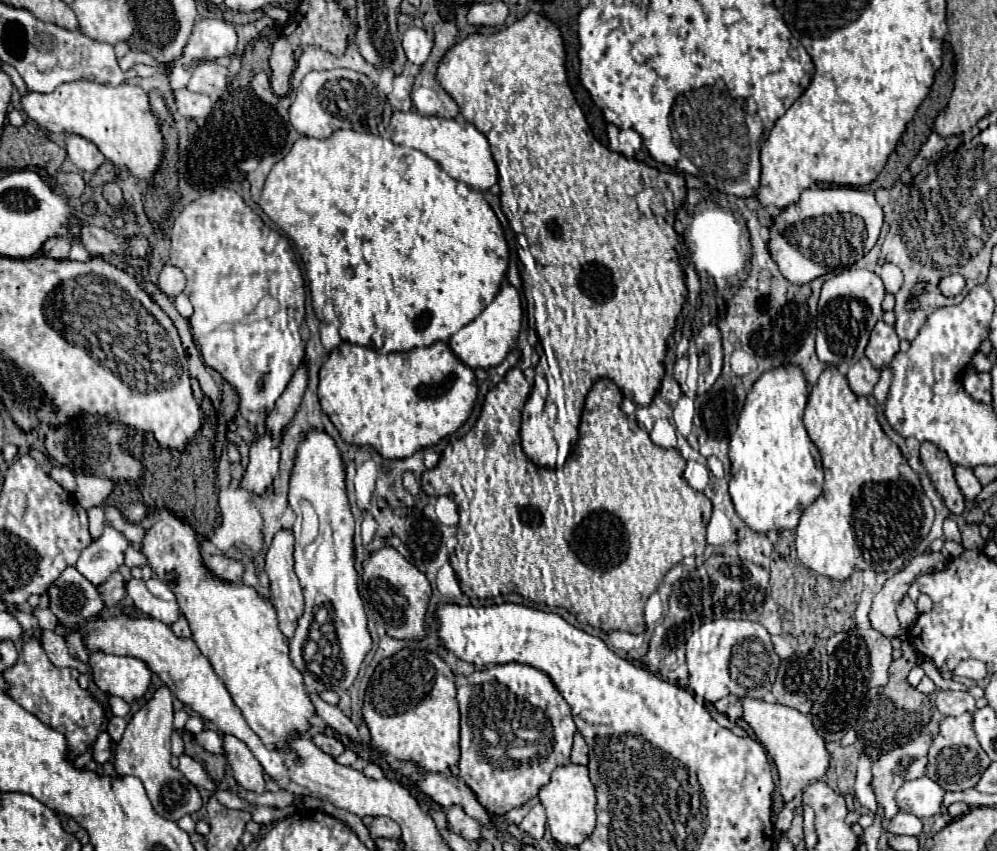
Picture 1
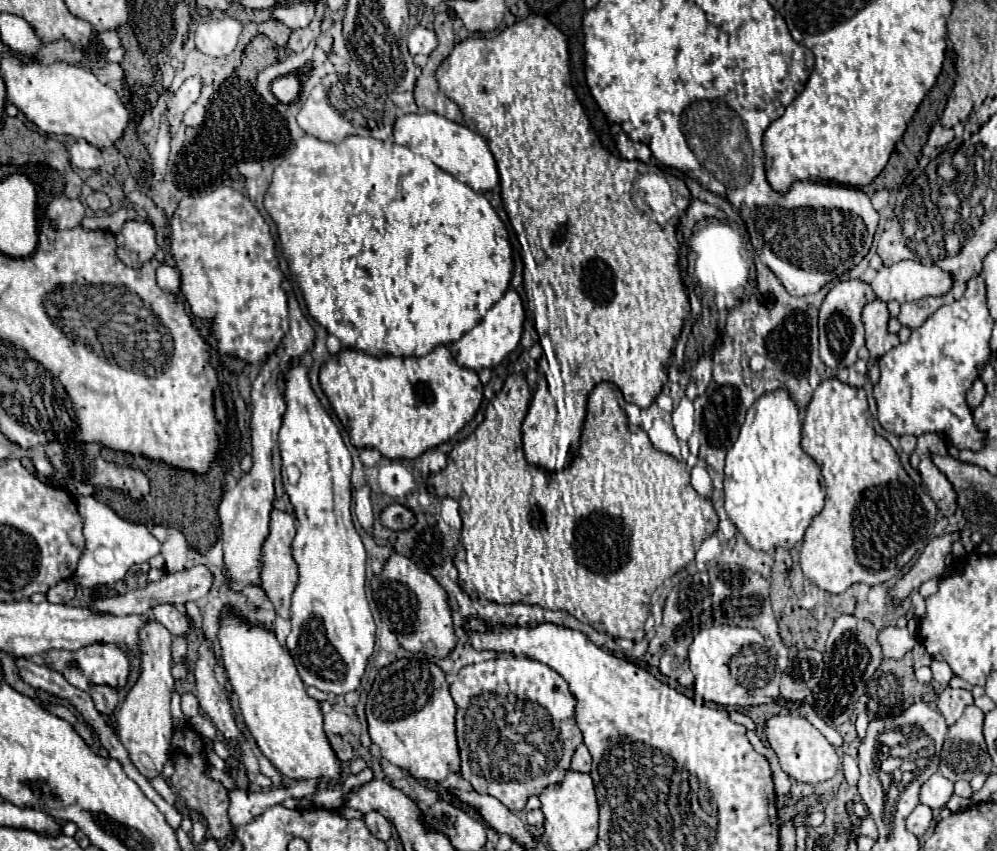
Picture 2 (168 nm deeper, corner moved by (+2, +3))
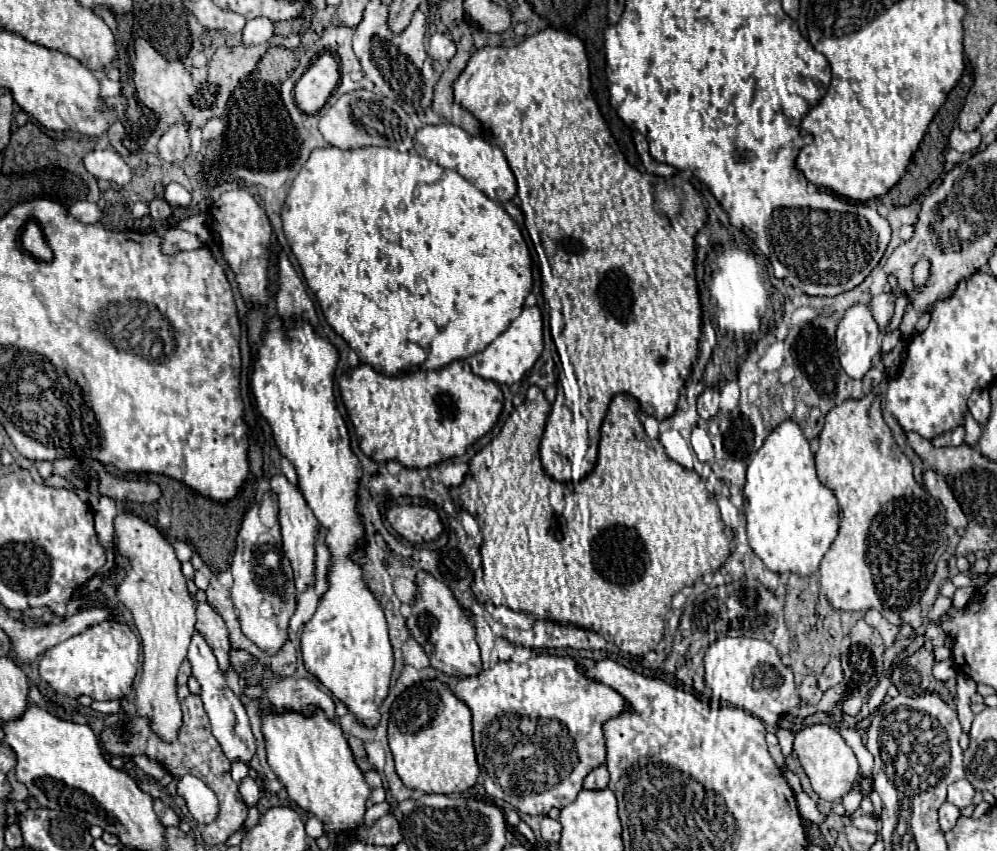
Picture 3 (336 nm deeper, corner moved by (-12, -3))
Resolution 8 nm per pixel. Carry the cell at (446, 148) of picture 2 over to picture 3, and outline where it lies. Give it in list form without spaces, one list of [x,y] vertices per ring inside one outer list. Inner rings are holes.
[[[443,123],[443,125],[425,125],[423,129],[419,129],[413,137],[413,145],[415,151],[431,161],[437,161],[441,167],[445,169],[453,169],[457,171],[461,177],[465,177],[469,183],[473,183],[479,191],[483,191],[489,199],[499,201],[499,203],[507,203],[513,199],[513,195],[517,193],[517,183],[515,183],[515,175],[507,165],[507,159],[503,155],[503,151],[499,147],[489,145],[487,141],[483,141],[481,137],[473,137],[467,131],[463,131],[461,127],[453,125],[453,123]]]

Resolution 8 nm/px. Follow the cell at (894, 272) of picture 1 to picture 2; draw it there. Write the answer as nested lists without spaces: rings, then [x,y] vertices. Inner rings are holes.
[[[899,261],[881,267],[873,279],[873,291],[881,301],[917,301],[923,295],[941,297],[953,287],[953,273],[937,269],[937,265],[923,265],[917,261]]]

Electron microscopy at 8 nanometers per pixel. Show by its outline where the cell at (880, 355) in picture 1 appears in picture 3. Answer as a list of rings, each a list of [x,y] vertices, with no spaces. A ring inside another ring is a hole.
[[[883,291],[879,295],[875,295],[871,301],[869,301],[869,307],[871,307],[871,315],[873,319],[877,321],[877,325],[881,327],[881,331],[885,331],[885,325],[889,323],[891,315],[893,315],[893,307],[895,307],[895,295],[891,291]]]

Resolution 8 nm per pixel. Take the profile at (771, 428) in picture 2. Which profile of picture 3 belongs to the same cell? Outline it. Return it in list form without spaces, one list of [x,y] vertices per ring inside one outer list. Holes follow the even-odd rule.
[[[785,421],[765,439],[763,447],[747,467],[747,483],[743,493],[749,545],[765,567],[773,573],[795,573],[803,577],[817,573],[823,555],[829,551],[839,531],[839,507],[835,495],[817,479],[809,441],[803,437],[803,431],[797,423]]]

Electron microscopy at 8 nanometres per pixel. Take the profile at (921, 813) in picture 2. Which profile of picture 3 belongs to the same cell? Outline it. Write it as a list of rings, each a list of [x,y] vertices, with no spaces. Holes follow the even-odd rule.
[[[943,803],[943,805],[941,805],[941,809],[939,809],[939,825],[941,825],[941,829],[943,829],[945,833],[955,827],[955,823],[957,823],[959,817],[961,817],[959,807],[955,807],[955,805],[951,805],[951,803]]]

